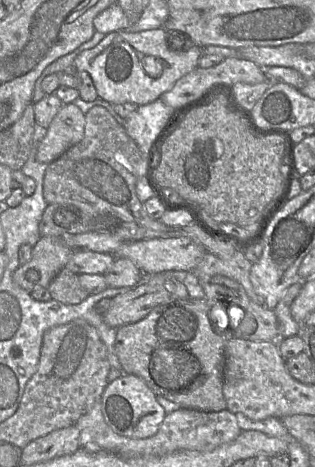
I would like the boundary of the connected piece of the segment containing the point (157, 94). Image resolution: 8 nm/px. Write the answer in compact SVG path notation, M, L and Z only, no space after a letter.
M164 28L108 33L94 48L81 51L73 67L88 72L98 97L112 105L134 103L142 106L152 103L171 90L180 78L197 68L202 56L202 48L195 44L186 51L171 50L167 44L168 33Z

